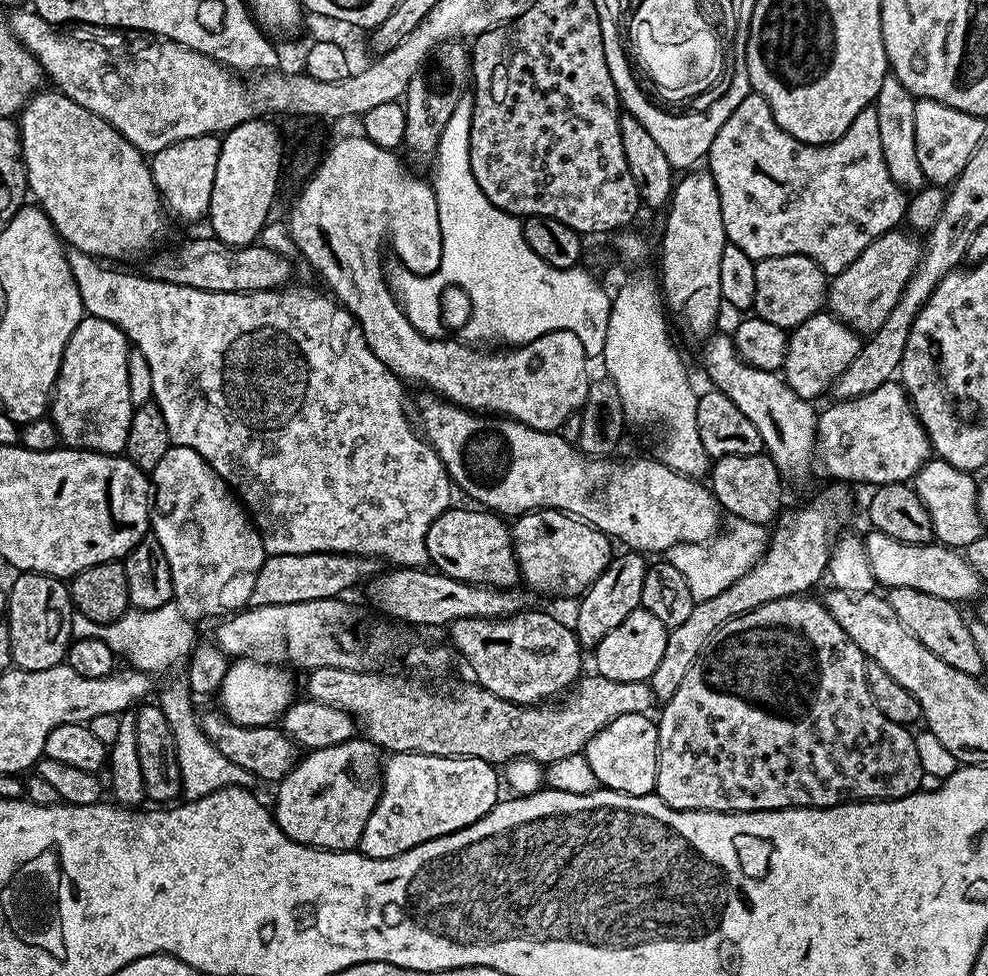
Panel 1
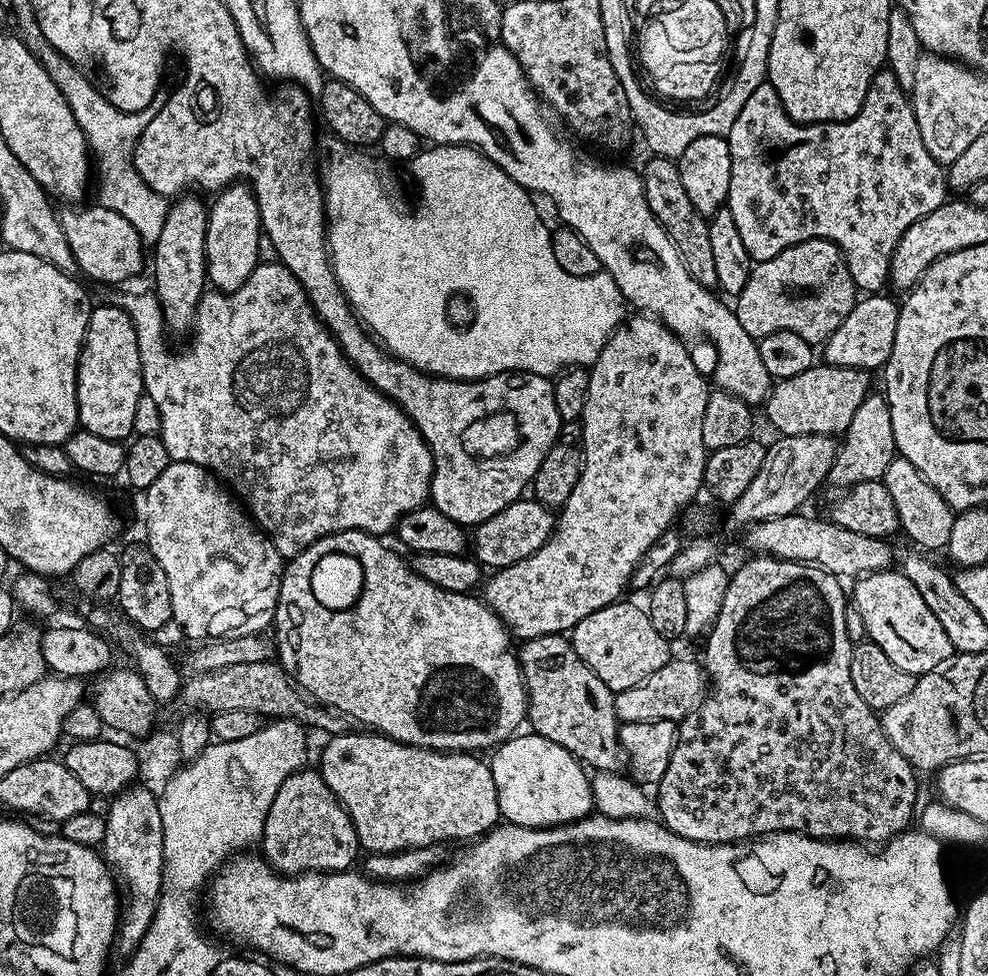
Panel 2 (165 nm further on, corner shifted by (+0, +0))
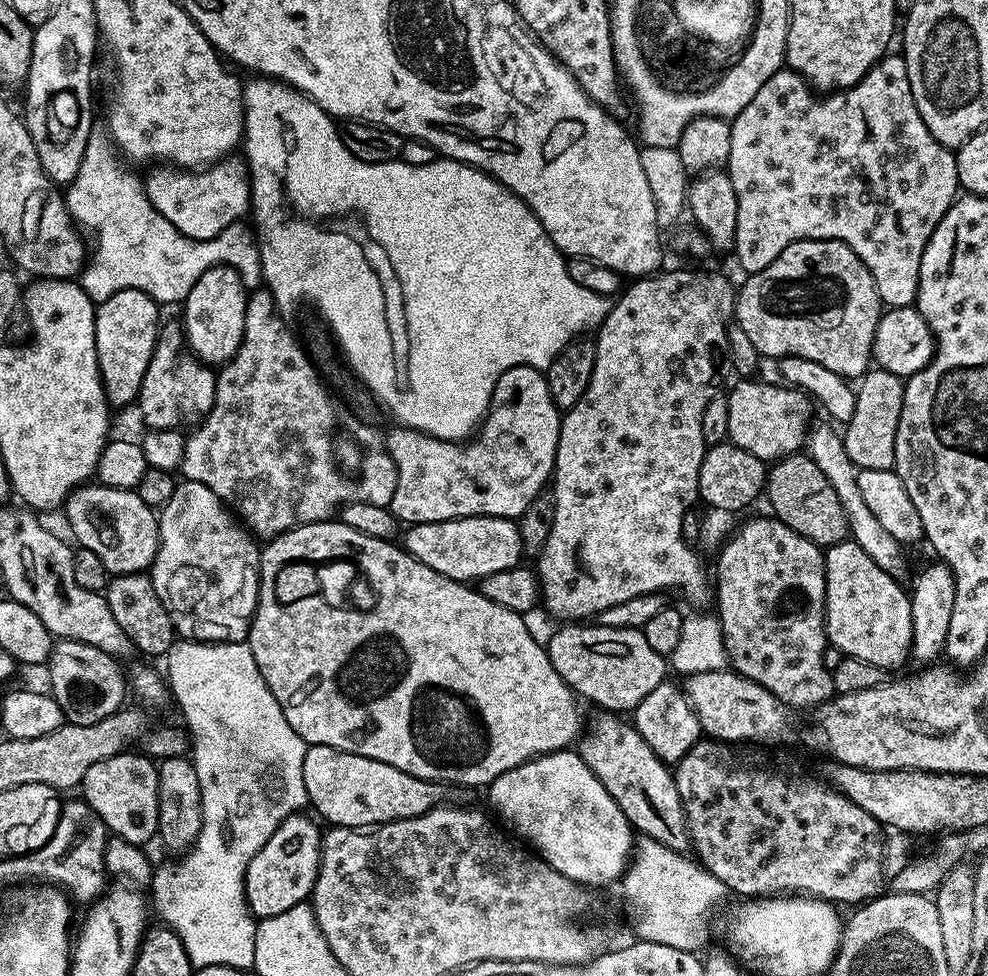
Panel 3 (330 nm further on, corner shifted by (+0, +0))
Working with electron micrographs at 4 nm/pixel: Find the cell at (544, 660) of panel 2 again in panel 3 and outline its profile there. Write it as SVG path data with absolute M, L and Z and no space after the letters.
M607 710L595 714L597 716L589 724L587 721L586 731L578 740L582 762L586 762L598 782L606 786L610 798L618 802L618 810L622 810L641 837L662 842L662 846L675 852L687 853L690 848L688 820L684 816L673 769L646 746L642 734L638 734L631 723L620 724L621 717Z

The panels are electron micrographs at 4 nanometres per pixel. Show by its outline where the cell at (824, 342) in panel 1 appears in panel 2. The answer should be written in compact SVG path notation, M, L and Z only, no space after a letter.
M864 294L857 299L850 314L842 318L842 326L838 326L838 330L834 330L834 334L830 334L830 338L824 341L822 345L823 363L831 364L834 368L883 369L884 363L890 358L890 350L894 350L894 334L898 330L898 314L900 313L900 304L884 295Z

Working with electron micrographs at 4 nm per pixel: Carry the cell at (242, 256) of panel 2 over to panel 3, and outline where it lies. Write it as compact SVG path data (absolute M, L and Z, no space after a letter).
M215 265L206 270L182 301L182 327L186 347L209 366L223 366L232 359L244 337L244 319L248 309L249 289L230 265Z

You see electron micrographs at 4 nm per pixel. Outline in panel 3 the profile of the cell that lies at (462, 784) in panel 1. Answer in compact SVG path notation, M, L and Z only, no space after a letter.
M321 744L305 747L302 778L306 782L308 804L316 807L315 815L337 828L367 830L378 824L421 816L437 807L446 792L445 785L414 778L414 774L406 774L386 762Z

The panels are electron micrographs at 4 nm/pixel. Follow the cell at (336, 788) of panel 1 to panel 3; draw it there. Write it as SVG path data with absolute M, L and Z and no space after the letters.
M304 815L287 816L278 830L270 834L266 846L262 846L262 850L258 850L254 858L250 858L244 875L244 897L253 917L268 919L305 903L311 897L320 869L322 828L319 828L321 825L311 815Z

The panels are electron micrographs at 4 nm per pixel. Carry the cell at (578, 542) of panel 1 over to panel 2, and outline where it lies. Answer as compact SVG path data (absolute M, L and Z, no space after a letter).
M534 498L516 500L498 514L475 525L473 532L476 533L471 533L470 536L470 548L474 553L474 559L477 564L488 570L505 568L514 562L522 562L522 558L534 554L552 537L556 521L557 517L553 509L545 504L539 504Z

